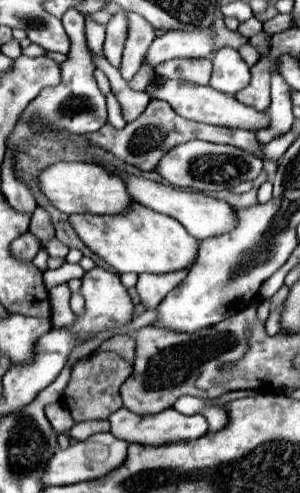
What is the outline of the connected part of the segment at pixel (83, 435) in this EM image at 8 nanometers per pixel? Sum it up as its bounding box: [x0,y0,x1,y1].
[69,420,109,440]

